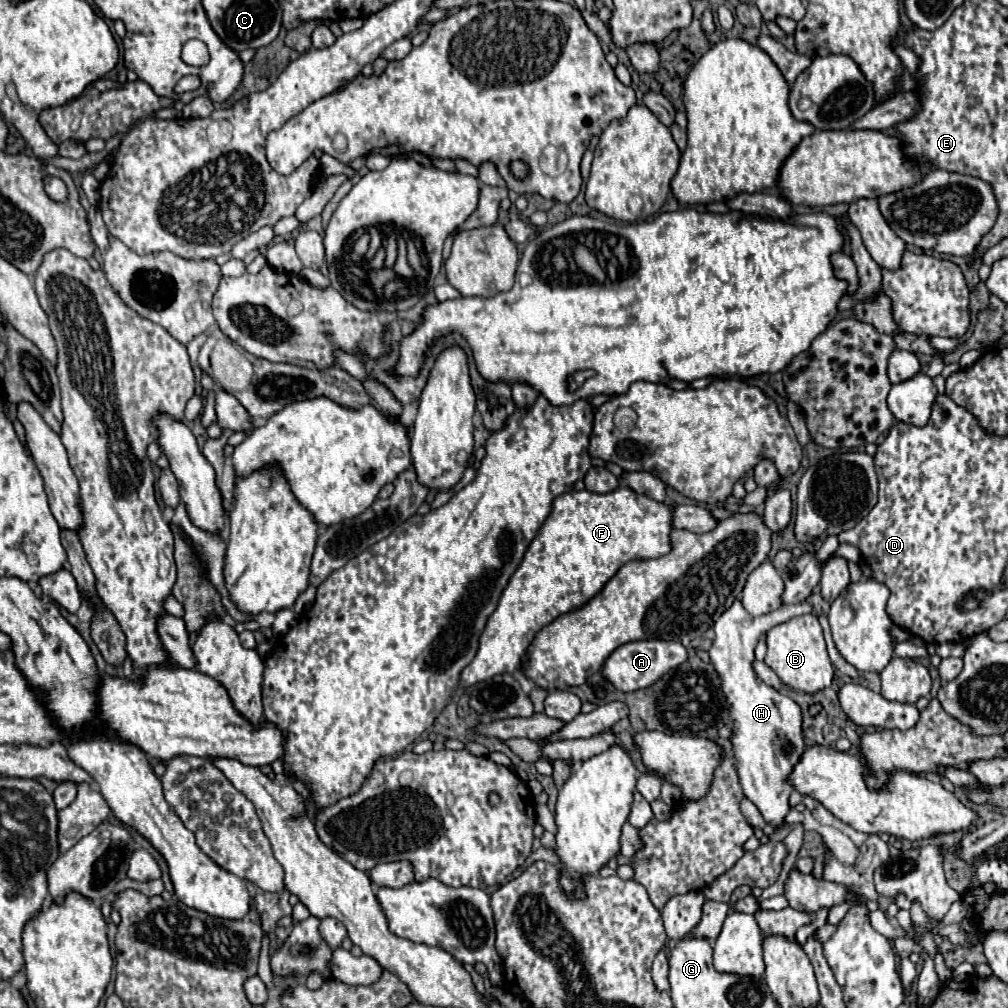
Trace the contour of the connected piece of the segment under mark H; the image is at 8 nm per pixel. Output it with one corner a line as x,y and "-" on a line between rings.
736,600
716,620
716,624
714,624
716,638
714,638
714,644
712,644
710,652
708,652
710,654
710,662
712,662
714,670
718,672
722,692
726,694
726,708
728,708
728,714
730,714
730,720
732,720
732,738
730,738
730,742
732,742
732,748
734,748
736,772
738,772
738,780
740,780
744,798
748,798
752,804
756,804
756,808
762,812
764,820
772,822
776,828
784,824
784,816
790,810
788,796
790,796
790,792
794,788
790,786
788,778
790,778
794,766
798,764
798,758
802,758
802,754
806,750
806,742
804,742
804,736
802,736
802,710
800,710
800,706
790,696
780,694
778,690
774,690
772,686
764,684
758,678
758,674
754,670
754,648
756,648
758,640
770,628
774,628
776,624
782,624
782,622
794,618
794,616
808,614
808,612
812,612
810,602
800,602
796,606
782,606
774,614
764,614
760,618
754,618
754,616
746,614
742,602

